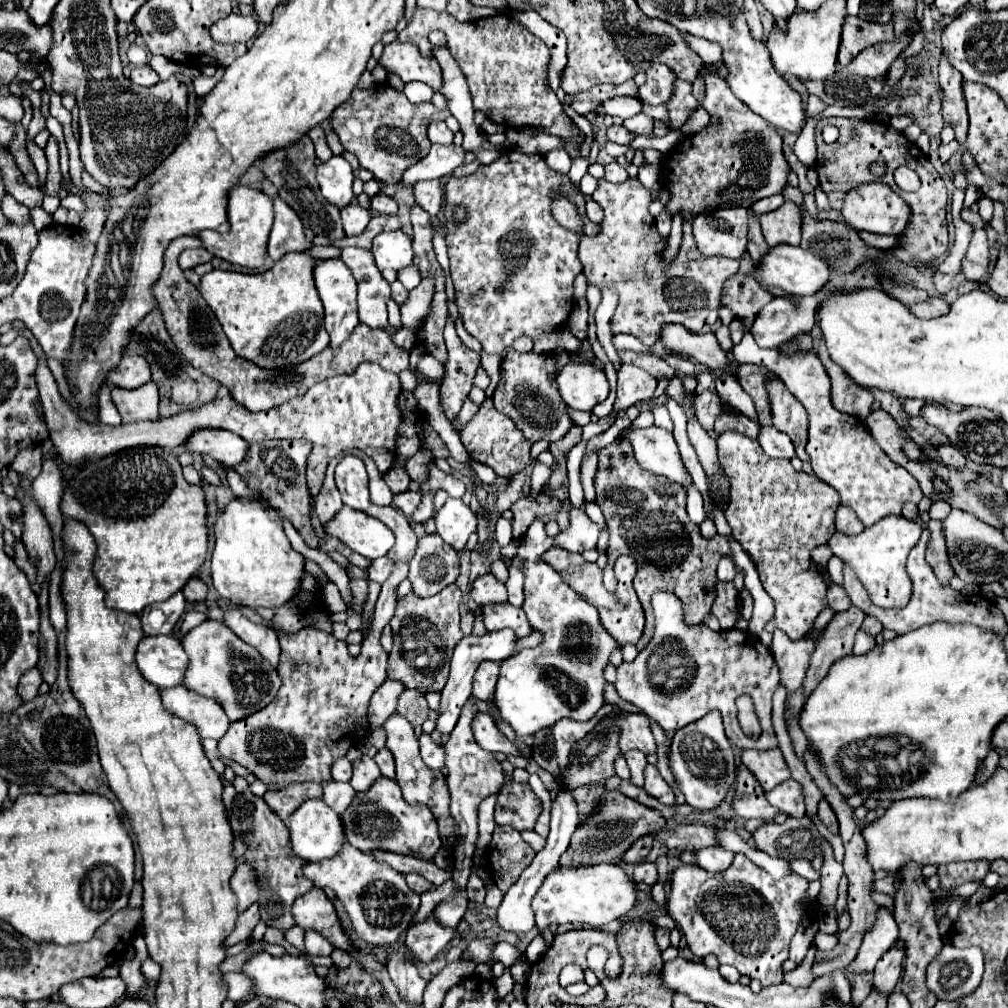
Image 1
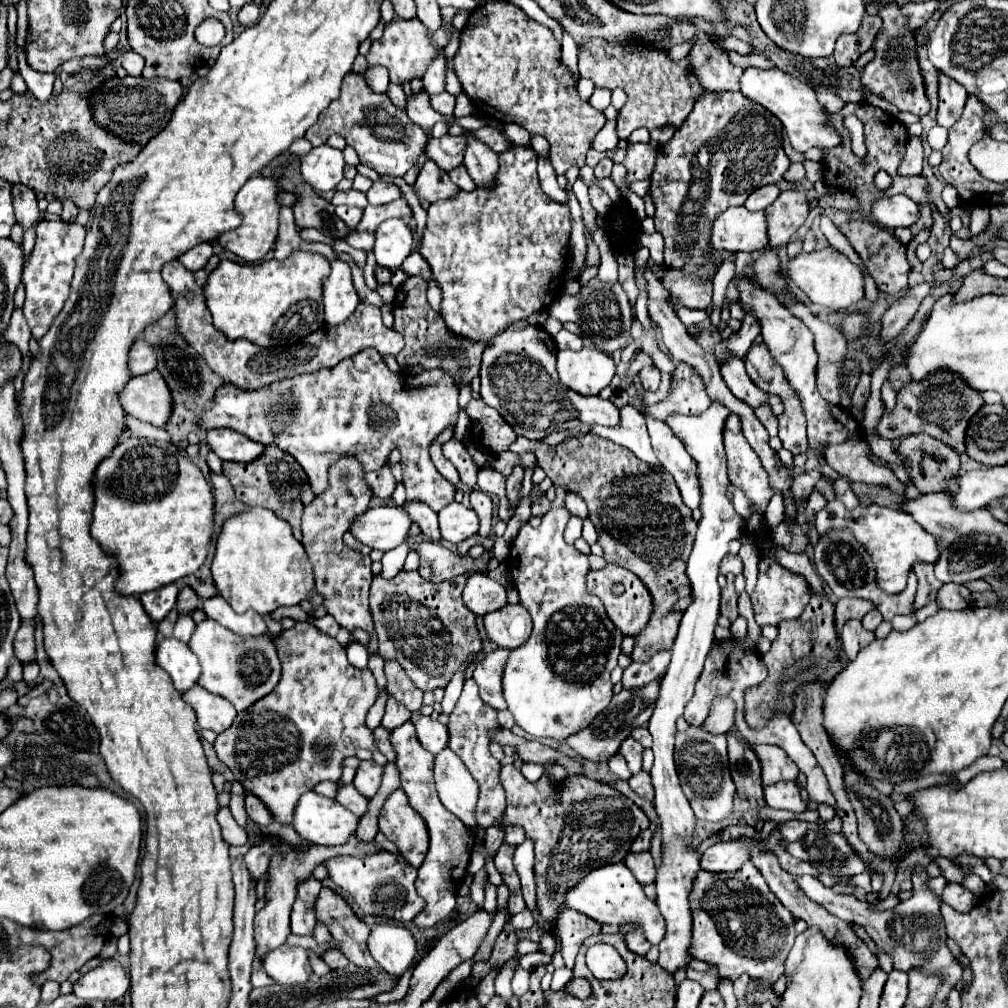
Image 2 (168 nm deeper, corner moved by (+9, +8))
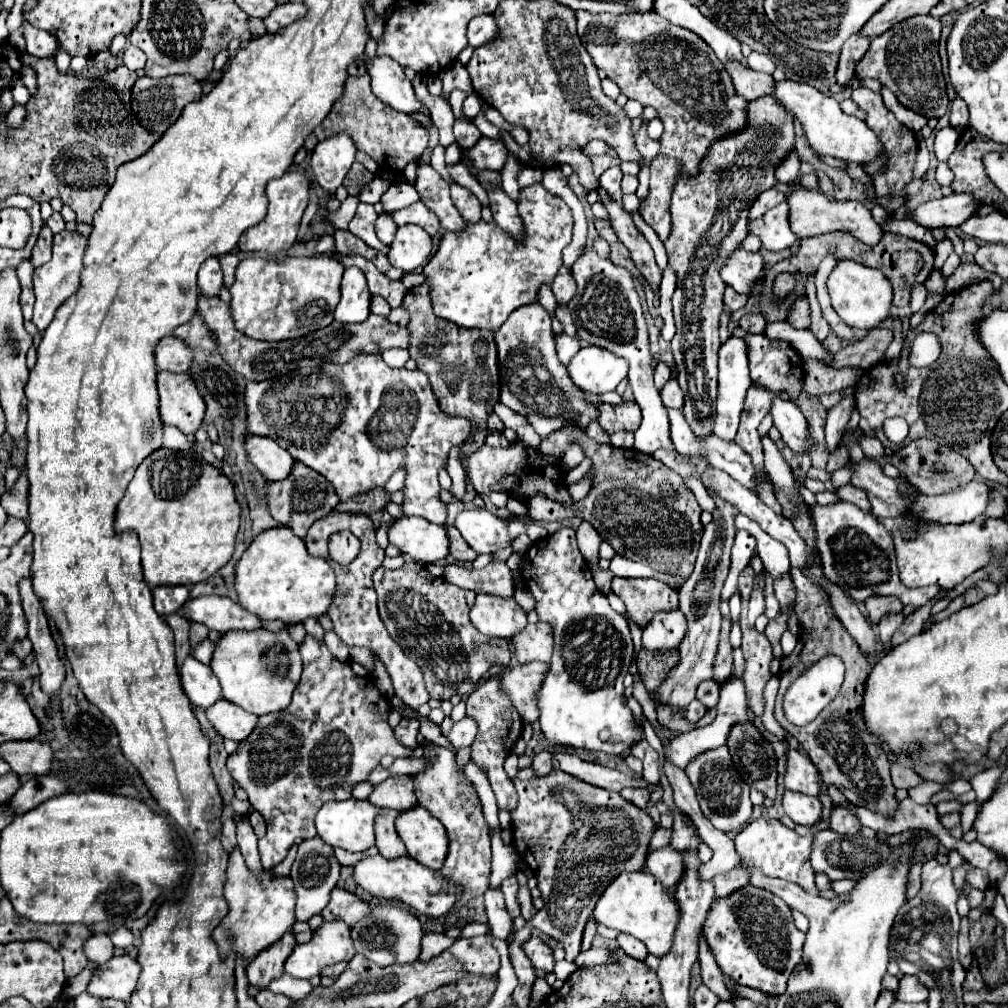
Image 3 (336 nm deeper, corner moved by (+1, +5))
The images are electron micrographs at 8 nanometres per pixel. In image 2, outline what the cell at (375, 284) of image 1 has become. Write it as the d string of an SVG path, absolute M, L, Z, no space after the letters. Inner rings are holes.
M357 231L357 233L351 233L347 237L347 243L351 247L363 249L363 251L371 251L373 249L373 241L375 241L375 233L371 233L371 231Z

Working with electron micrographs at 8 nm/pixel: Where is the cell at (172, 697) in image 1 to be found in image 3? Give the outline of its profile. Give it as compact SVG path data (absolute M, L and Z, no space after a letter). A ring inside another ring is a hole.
M217 700L217 704L213 704L213 708L205 710L209 722L213 724L213 728L223 736L223 738L231 738L235 742L245 740L251 730L257 724L257 716L245 712L243 708L235 706L229 700Z

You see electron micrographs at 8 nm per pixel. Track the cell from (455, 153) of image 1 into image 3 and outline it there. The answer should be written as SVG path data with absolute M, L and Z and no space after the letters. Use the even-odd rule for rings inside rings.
M481 138L473 148L463 152L469 168L477 170L501 170L507 158L507 148L493 138Z

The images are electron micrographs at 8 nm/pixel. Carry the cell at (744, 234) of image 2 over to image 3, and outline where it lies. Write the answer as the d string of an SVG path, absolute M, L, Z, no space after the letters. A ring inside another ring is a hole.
M787 202L771 208L765 212L765 216L749 222L749 234L755 234L765 250L779 252L785 248L791 248L797 236L789 228L787 220Z

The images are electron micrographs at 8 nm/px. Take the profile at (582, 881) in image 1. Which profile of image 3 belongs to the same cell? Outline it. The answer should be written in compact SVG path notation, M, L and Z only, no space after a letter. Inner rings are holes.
M621 872L605 888L601 894L593 918L597 918L599 924L605 924L617 932L631 934L645 942L649 954L653 956L665 956L673 942L673 932L677 926L677 904L673 904L673 896L649 874L649 872Z

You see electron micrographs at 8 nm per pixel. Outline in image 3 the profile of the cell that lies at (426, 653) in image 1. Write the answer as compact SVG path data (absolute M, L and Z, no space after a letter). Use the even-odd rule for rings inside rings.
M407 560L399 570L377 568L373 582L379 596L379 616L393 640L401 640L403 648L415 648L417 654L423 654L421 670L431 698L449 700L453 694L469 696L493 664L511 662L509 640L487 638L473 628L469 620L469 608L475 600L473 592L431 576L423 564L413 560Z

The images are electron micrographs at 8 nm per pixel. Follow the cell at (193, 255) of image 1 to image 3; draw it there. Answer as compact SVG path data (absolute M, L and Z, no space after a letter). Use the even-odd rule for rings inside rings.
M209 258L205 260L205 264L201 264L199 268L199 288L203 294L207 296L215 296L219 294L219 288L223 284L223 274L219 268L219 258Z

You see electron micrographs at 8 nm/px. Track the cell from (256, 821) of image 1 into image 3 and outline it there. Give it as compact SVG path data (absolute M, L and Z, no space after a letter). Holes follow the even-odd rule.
M293 930L285 932L277 944L271 944L269 948L261 950L247 966L247 978L251 984L265 988L273 978L279 978L283 974L283 962L287 960L289 952L297 946Z

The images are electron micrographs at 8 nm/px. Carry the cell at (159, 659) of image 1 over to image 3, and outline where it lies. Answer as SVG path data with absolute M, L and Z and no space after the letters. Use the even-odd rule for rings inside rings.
M187 656L179 668L181 684L193 706L209 708L221 698L221 686L217 676L207 664L201 664L197 658Z

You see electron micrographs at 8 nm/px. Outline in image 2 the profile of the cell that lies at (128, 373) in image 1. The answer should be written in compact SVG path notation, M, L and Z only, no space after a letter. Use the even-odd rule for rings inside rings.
M139 337L133 345L133 349L129 351L129 369L133 375L143 375L149 373L157 367L157 353L155 349L143 341L143 337Z

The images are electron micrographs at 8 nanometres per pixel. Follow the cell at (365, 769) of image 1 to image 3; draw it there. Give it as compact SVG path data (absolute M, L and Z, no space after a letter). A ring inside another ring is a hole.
M393 776L389 780L383 780L381 784L375 784L369 796L369 802L379 808L393 808L397 812L409 810L411 806L417 804L417 798L413 792L413 778Z

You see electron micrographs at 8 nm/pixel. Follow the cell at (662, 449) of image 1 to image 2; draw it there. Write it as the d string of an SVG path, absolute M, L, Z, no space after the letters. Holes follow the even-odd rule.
M527 321L511 323L505 333L499 333L483 351L483 363L481 363L481 397L485 403L501 413L505 421L513 427L517 435L523 435L527 439L543 439L545 435L553 431L563 431L577 427L579 423L587 425L617 425L619 423L619 409L609 401L601 399L599 395L579 395L573 389L567 389L561 385L559 375L555 371L555 355L557 347L553 345L553 337L541 327L531 325Z

